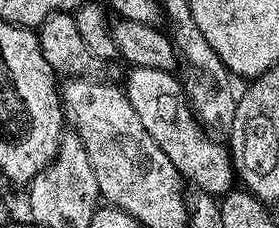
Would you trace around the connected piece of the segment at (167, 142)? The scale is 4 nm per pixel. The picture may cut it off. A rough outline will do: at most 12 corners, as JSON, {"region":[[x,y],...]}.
{"region":[[135,67],[125,90],[147,135],[202,193],[234,188],[172,73]]}

